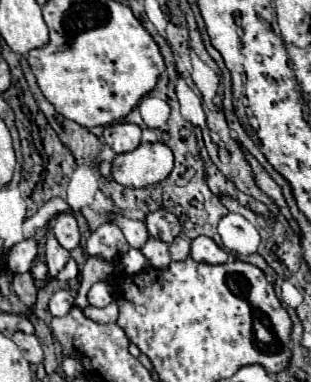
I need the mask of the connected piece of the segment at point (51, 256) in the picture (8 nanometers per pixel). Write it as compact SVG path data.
M48 235L44 257L46 257L46 265L48 265L49 270L45 280L35 281L35 287L38 291L54 278L58 271L64 269L64 265L70 261L70 251L66 251L66 249L56 241L54 235Z

